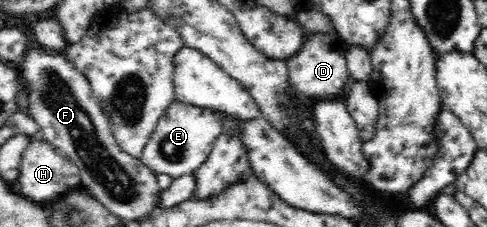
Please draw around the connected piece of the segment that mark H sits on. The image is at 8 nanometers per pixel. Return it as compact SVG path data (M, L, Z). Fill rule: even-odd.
M35 137L24 149L19 176L16 186L20 188L20 194L34 202L42 200L52 200L60 198L68 190L80 186L81 175L79 169L71 160L48 141Z

